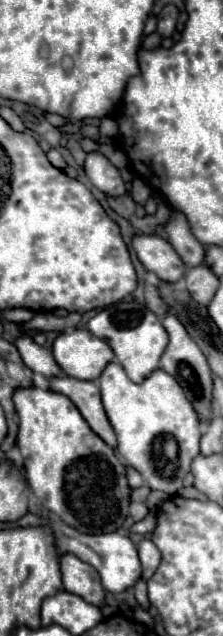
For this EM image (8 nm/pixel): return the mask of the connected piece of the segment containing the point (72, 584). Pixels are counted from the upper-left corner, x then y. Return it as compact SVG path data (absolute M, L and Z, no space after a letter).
M61 554L59 564L61 564L65 590L85 598L87 602L93 602L95 606L101 606L103 594L93 594L95 582L97 582L97 574L93 566L89 566L87 562L81 562L81 558L77 558L75 554Z

